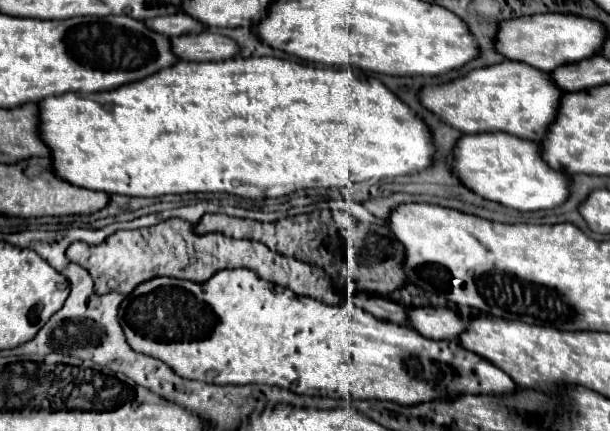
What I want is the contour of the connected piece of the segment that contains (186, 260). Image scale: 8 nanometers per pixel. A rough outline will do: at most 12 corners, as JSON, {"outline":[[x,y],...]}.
{"outline":[[185,219],[117,231],[67,257],[95,291],[153,277],[207,281],[245,267],[333,303],[323,269],[257,241],[197,235]]}

